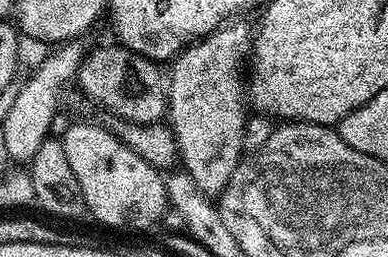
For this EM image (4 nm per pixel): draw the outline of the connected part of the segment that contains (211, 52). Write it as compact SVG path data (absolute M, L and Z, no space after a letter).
M242 20L227 21L206 37L190 43L169 67L168 122L174 131L174 139L178 141L180 162L186 165L183 166L185 173L190 174L198 187L211 196L221 195L244 157L242 141L248 119L248 59L252 54L252 26L238 21Z

